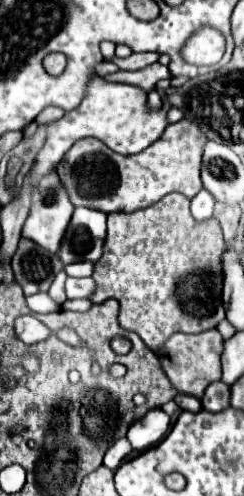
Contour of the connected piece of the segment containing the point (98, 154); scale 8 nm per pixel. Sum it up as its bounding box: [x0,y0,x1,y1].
[57,118,207,214]

